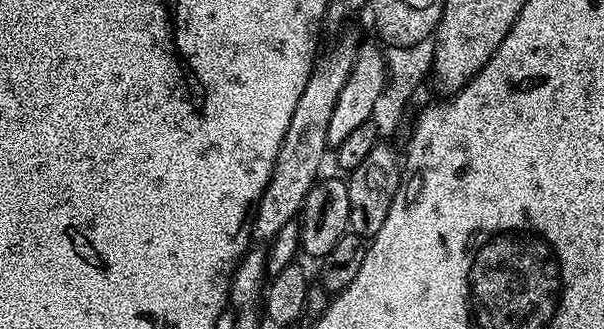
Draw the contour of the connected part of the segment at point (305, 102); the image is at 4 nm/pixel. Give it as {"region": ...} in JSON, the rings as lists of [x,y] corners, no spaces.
{"region":[[[353,36],[343,37],[341,44],[334,46],[328,60],[322,66],[320,63],[319,70],[309,75],[307,86],[299,98],[299,106],[295,106],[295,114],[291,114],[291,126],[287,126],[287,134],[279,146],[271,178],[252,213],[251,232],[254,237],[257,235],[261,240],[269,240],[300,217],[307,194],[322,175],[321,159],[327,151],[327,126],[331,126],[331,110],[335,110],[335,102],[351,74],[358,44],[359,40]]]}

